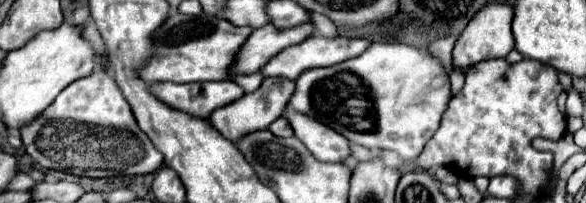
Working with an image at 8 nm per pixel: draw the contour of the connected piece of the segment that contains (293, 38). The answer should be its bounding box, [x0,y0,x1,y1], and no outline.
[233,24,315,78]

